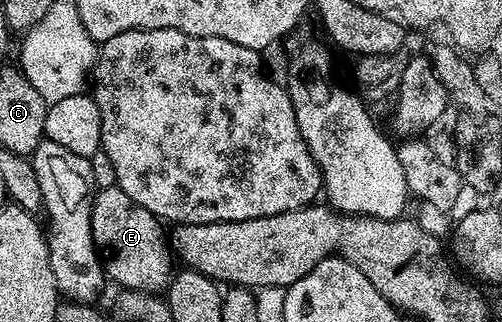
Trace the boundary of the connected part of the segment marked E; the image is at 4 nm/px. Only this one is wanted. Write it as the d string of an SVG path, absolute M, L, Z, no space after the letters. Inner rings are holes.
M117 186L99 188L92 202L92 238L107 277L118 283L119 289L131 288L141 292L161 293L170 283L172 249L164 231L163 221L152 215L140 202L132 202Z

